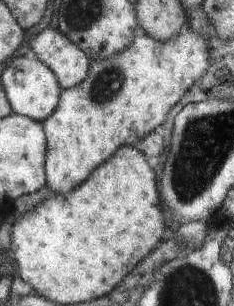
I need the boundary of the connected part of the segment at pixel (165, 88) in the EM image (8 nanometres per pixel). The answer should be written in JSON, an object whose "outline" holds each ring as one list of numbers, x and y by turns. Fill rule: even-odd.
{"outline":[[189,28,183,30,181,34,175,36,169,42,160,42,153,39,145,33,138,31,135,34,135,39,132,44,123,52,115,54,111,58,101,61,91,61,90,68,87,77,79,83,78,86,61,90,60,100,55,111,44,119,42,126,47,140,47,153,46,153,46,185,49,187,51,193,59,194,62,196,69,196,72,191,81,185,92,174,92,171,99,167,102,163,105,163,121,146,137,146,137,143,143,139,146,135,154,131,157,125,161,125,166,119,169,110,191,89,191,85,203,77,203,73,207,71,209,67,209,55,207,55,207,45,205,45,205,39,201,39,199,35,195,35,193,31,189,31]]}

